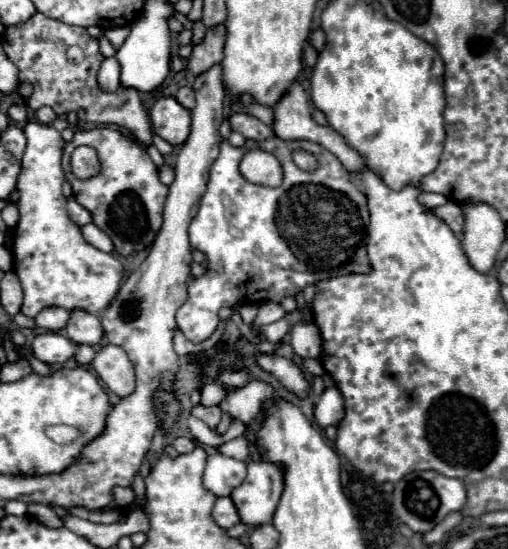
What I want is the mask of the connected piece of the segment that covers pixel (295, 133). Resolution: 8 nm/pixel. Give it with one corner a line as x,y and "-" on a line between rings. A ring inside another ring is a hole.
294,83
294,85
290,87
290,91
278,101
278,105
276,105
276,123
274,123
272,129
274,129
274,133
276,133
280,139
284,139
284,141
308,139
308,141
320,143
322,147
326,147
328,151
332,151
332,153
344,163
344,167
346,167
352,175
356,175
360,169
364,169
364,159
360,157
358,151
354,151
354,149
344,141
342,135
338,135
338,133
336,133
334,129
330,129
330,127
322,127
322,125
314,123
312,113
310,113
310,105
308,105
308,97
306,97
304,89
300,87
300,83

